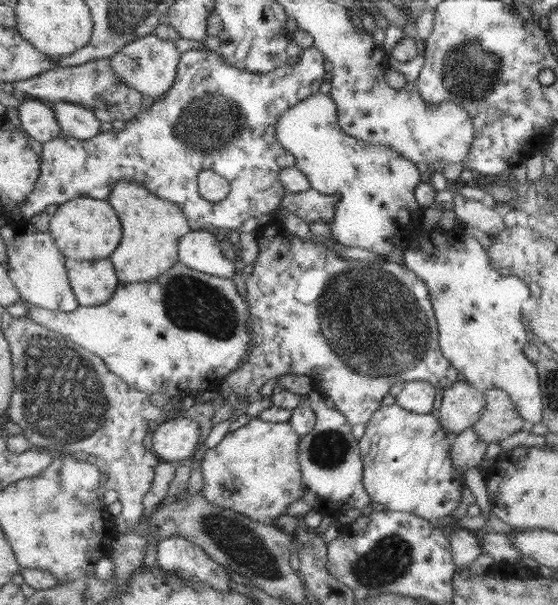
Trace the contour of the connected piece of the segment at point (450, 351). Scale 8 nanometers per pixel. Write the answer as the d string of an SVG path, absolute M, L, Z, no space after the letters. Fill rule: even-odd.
M455 225L449 231L432 230L420 234L420 250L407 245L403 255L404 265L413 271L427 285L431 304L438 325L440 351L450 361L465 382L474 389L485 392L489 389L502 389L508 392L515 410L523 417L528 427L541 423L542 394L535 363L524 355L525 343L529 341L526 309L533 302L533 291L519 277L510 277L495 270L487 251L484 251L478 238L470 237L465 225Z

